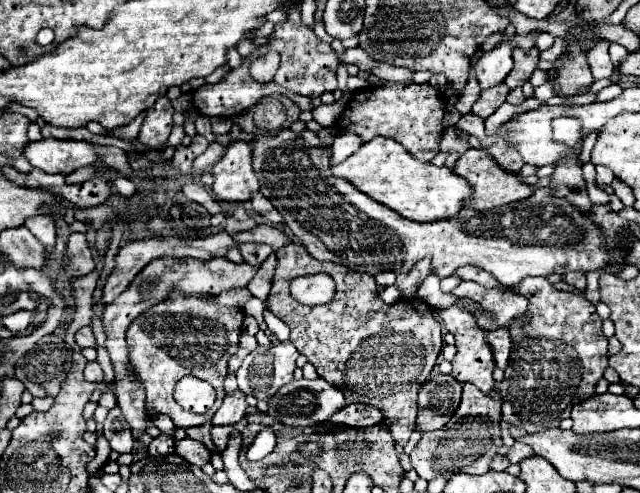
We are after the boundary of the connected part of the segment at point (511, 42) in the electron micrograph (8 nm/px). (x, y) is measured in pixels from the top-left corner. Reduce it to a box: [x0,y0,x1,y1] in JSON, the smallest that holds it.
[474,30,540,88]

